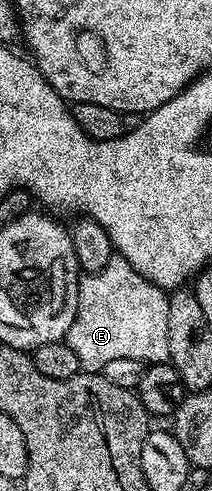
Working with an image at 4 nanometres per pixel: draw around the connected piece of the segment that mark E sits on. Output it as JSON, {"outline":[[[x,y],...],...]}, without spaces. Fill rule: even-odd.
{"outline":[[[113,256],[104,268],[93,274],[85,273],[80,287],[75,287],[76,315],[70,318],[66,326],[68,347],[78,356],[81,367],[96,372],[110,360],[126,360],[129,358],[139,364],[168,362],[168,294],[158,289],[137,272],[124,258]]]}

